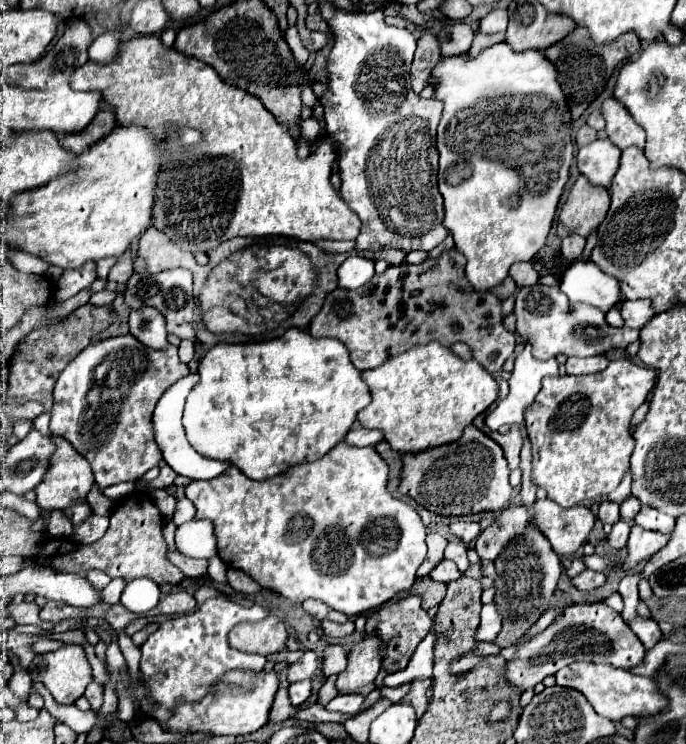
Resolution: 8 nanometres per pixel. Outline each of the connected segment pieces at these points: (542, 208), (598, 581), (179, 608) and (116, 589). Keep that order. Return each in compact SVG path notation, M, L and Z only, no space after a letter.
M496 43L488 49L484 49L480 55L470 57L466 55L458 55L458 57L446 57L440 59L436 63L436 67L432 69L432 77L434 81L434 99L444 103L444 113L442 119L438 123L438 137L436 137L436 147L440 151L440 169L438 169L438 189L444 197L444 209L446 209L446 217L444 217L444 227L450 231L450 235L454 237L454 243L458 247L458 251L462 251L462 255L468 259L466 263L466 277L470 279L470 283L478 289L478 291L488 291L494 285L502 283L502 279L508 277L508 269L514 263L520 261L532 261L534 255L540 251L540 247L546 243L546 237L550 233L552 221L556 217L556 209L558 209L558 201L564 193L564 187L570 179L570 167L572 167L572 119L570 119L570 109L566 103L566 95L560 87L558 81L558 71L556 67L546 59L546 55L542 51L526 51L526 53L516 53L510 49L508 43Z
M584 569L580 575L572 577L572 585L580 591L592 591L596 587L602 587L606 581L606 575L604 573L598 573L598 571L590 571L590 569Z
M170 593L170 595L164 595L160 599L160 603L148 611L150 617L156 617L156 615L182 615L182 613L188 613L196 607L196 599L194 595L190 593Z
M112 579L110 585L100 591L100 593L102 593L102 595L100 595L100 601L110 603L110 605L120 603L120 595L122 595L124 587L126 587L126 581L122 581L122 579Z

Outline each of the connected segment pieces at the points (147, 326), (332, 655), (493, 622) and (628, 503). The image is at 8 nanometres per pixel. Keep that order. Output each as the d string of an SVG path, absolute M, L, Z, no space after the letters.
M140 307L130 313L130 333L152 349L162 349L168 345L166 321L152 307Z
M328 645L324 649L324 657L322 657L322 673L326 677L330 675L338 675L346 669L348 663L348 651L342 645Z
M482 605L482 613L480 613L480 627L476 631L476 639L478 641L492 641L498 631L502 629L502 619L496 611L496 607L490 605Z
M628 495L628 497L626 497L626 501L620 505L620 515L622 515L622 519L632 521L638 509L640 509L640 501L638 501L638 499L634 499L634 495Z

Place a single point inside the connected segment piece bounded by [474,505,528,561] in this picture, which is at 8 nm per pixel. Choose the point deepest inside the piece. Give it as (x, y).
(490, 542)

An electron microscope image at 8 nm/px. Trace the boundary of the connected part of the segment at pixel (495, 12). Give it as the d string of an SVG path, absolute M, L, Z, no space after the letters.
M492 9L480 21L480 31L482 33L500 33L500 31L506 31L506 27L508 27L508 13L506 13L506 9Z

